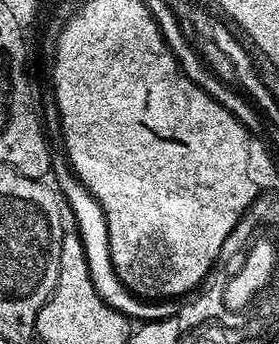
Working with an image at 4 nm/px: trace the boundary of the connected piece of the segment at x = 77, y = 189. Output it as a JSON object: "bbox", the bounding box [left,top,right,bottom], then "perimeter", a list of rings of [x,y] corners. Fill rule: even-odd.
{"bbox":[60,178,166,321],"perimeter":[[[70,178],[70,181],[60,188],[60,192],[64,197],[64,204],[69,215],[71,212],[75,222],[78,223],[76,231],[78,237],[82,239],[82,245],[88,258],[88,270],[92,274],[92,282],[96,286],[100,298],[104,298],[104,302],[108,302],[108,306],[120,310],[135,321],[162,320],[162,312],[166,312],[166,308],[161,308],[158,302],[147,302],[143,297],[135,296],[128,290],[128,286],[124,286],[124,282],[116,274],[108,246],[108,222],[104,218],[104,210],[100,206],[100,202],[96,202],[94,195],[76,178]]]}

